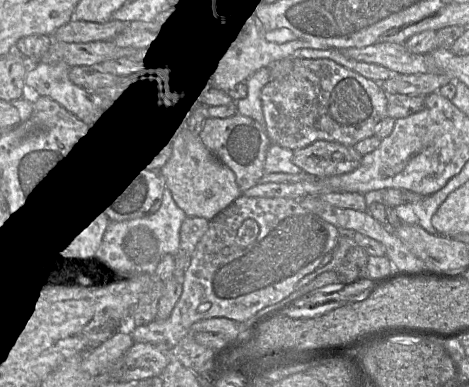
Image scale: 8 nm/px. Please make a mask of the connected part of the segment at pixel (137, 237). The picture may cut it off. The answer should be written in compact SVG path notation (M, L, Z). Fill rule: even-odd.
M165 188L161 205L156 212L141 218L107 223L96 256L108 264L109 268L113 268L122 275L148 274L154 276L164 255L170 254L176 257L179 252L180 228L186 217L184 211L175 203L169 189Z

